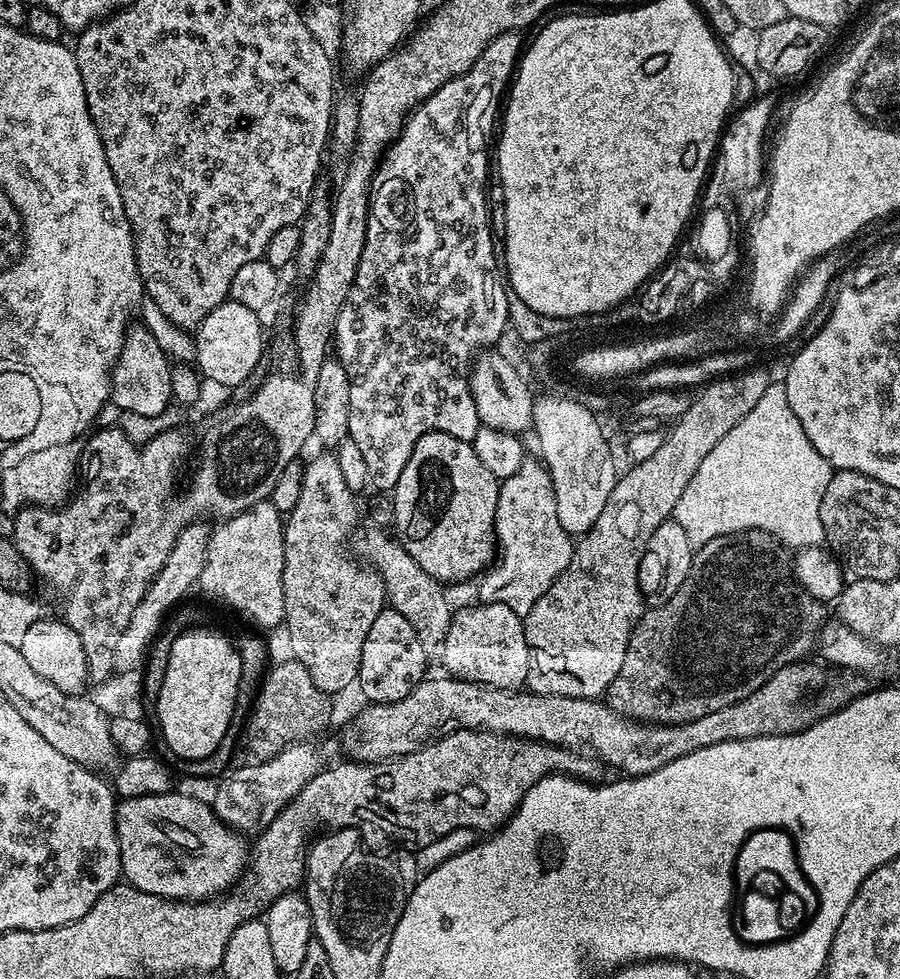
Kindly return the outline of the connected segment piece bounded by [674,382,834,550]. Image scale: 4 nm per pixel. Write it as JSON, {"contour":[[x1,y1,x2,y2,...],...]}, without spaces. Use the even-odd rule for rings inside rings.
{"contour":[[773,382,766,394,762,394,758,406,754,406,754,410,750,410,750,414,746,414,746,418,742,418,742,422,706,454,706,458,702,458,702,466,698,466,694,478,686,490,682,490,682,498,678,498,674,520,686,530,689,541,696,546,719,536,748,534,753,530,775,538,792,550,823,545,820,507,833,471,828,460,814,450,810,438,806,438,806,430,802,430,802,422,798,422,794,410,790,410,790,398,786,398,783,383]]}

